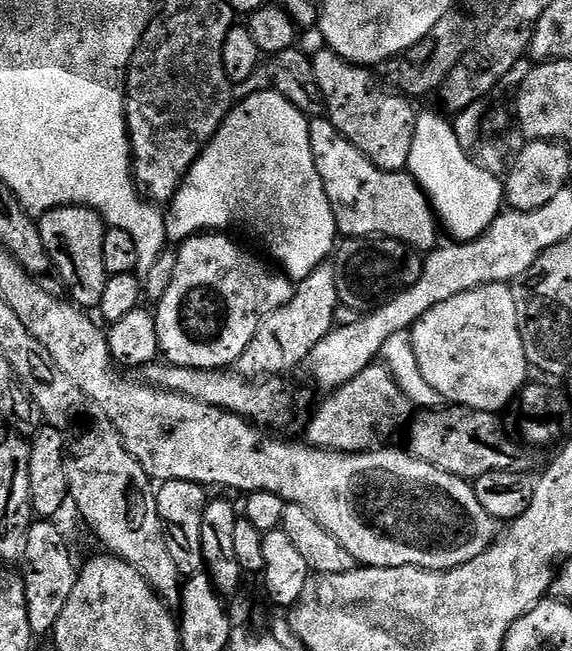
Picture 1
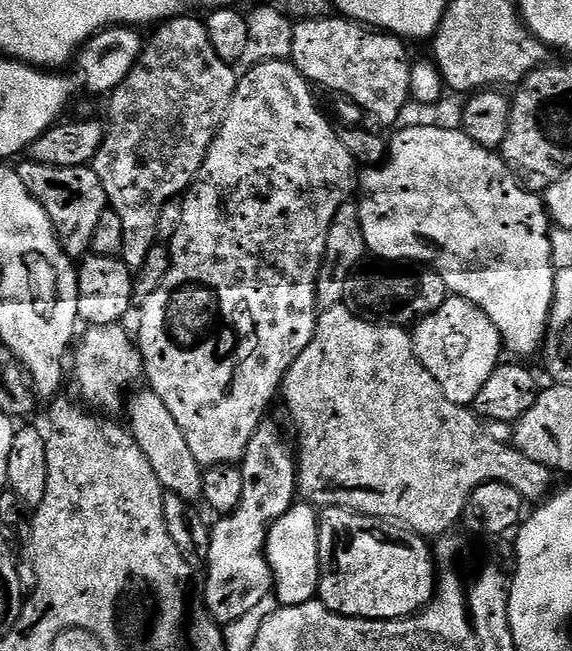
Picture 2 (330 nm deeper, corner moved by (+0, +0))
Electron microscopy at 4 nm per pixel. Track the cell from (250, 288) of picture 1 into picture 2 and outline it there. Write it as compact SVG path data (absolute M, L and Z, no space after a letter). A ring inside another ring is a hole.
M264 59L260 64L254 66L245 77L237 79L236 89L234 90L234 98L230 102L230 110L226 114L226 118L222 122L222 126L218 130L218 134L214 138L214 142L208 151L208 157L202 162L202 170L198 170L196 180L189 186L186 195L182 200L182 226L178 226L178 234L174 234L174 238L170 241L170 251L172 254L172 265L166 274L166 278L162 282L162 286L158 286L158 290L154 290L154 294L150 294L150 298L146 298L146 302L139 305L140 311L140 336L138 332L138 347L142 358L144 359L144 374L146 384L151 391L166 404L166 409L174 416L174 420L178 422L178 427L182 430L182 435L186 438L186 443L190 446L190 451L194 454L194 458L204 470L209 468L218 468L221 466L236 466L241 463L246 455L250 440L254 438L254 434L258 430L258 426L269 415L268 407L272 404L272 399L277 399L278 393L281 391L284 383L284 376L290 370L290 366L298 358L298 354L302 354L302 350L306 350L306 346L310 346L310 342L316 333L316 322L318 319L318 309L316 307L316 283L318 282L318 274L320 273L320 264L324 261L326 254L326 234L330 234L330 222L334 222L334 214L338 214L338 210L349 199L348 196L354 192L354 181L358 176L358 165L352 159L350 150L346 150L346 146L342 146L342 138L340 137L337 125L332 125L330 121L324 117L322 109L316 105L316 96L313 85L308 83L303 74L297 70L287 59Z

